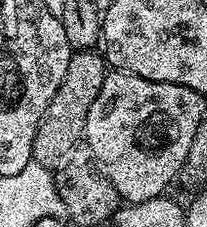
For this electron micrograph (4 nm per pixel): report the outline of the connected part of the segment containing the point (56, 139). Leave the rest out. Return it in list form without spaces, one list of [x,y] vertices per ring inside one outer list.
[[[78,49],[68,60],[67,71],[60,82],[45,111],[44,117],[37,127],[35,142],[32,143],[32,161],[45,169],[53,171],[63,162],[64,155],[71,147],[82,141],[85,135],[87,113],[92,102],[98,97],[99,90],[107,75],[107,64],[104,57],[92,49]]]

